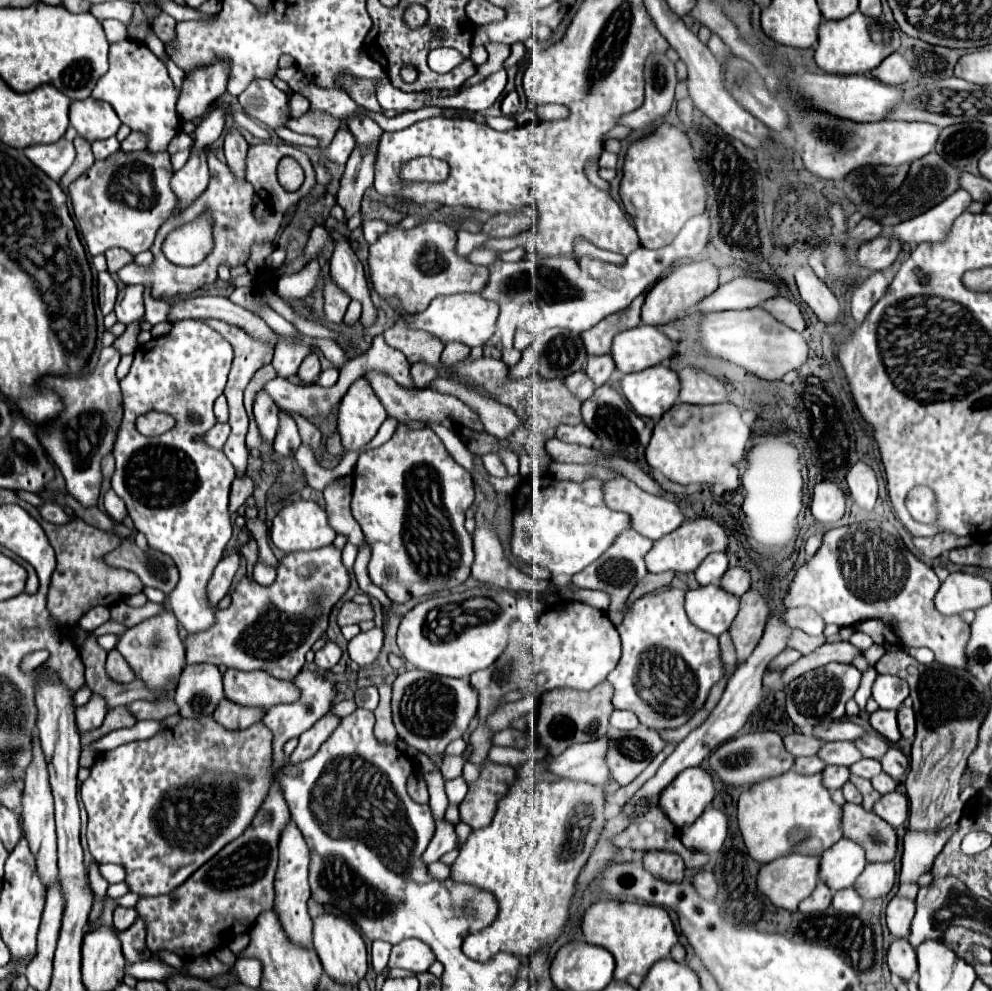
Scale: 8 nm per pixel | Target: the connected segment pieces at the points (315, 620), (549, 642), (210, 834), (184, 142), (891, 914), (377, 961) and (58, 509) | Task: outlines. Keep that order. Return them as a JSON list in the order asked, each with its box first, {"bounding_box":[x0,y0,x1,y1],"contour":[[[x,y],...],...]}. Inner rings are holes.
[{"bounding_box":[186,545,350,681],"contour":[[[326,545],[314,551],[294,551],[284,555],[276,567],[276,581],[270,587],[258,585],[254,579],[242,577],[232,593],[232,603],[226,609],[216,611],[216,623],[200,633],[186,637],[186,665],[212,663],[234,667],[242,671],[266,671],[278,679],[292,681],[304,665],[304,655],[326,633],[332,607],[350,587],[348,569],[342,563],[342,551],[334,545]]]},{"bounding_box":[530,601,620,695],"contour":[[[558,601],[546,609],[546,613],[540,617],[536,629],[530,635],[530,649],[534,655],[534,691],[538,695],[556,689],[556,687],[570,687],[570,689],[582,689],[588,691],[602,683],[606,675],[618,665],[620,661],[620,637],[608,615],[600,609],[594,609],[580,601]]]},{"bounding_box":[80,717,272,897],"contour":[[[212,717],[180,719],[178,725],[162,729],[150,739],[130,741],[100,753],[90,777],[80,785],[80,799],[88,813],[90,853],[98,863],[122,865],[130,891],[140,897],[166,895],[246,831],[268,795],[270,771],[272,731],[262,721],[248,729],[230,731]],[[210,747],[238,747],[238,763],[228,763],[224,753],[212,755]]]},{"bounding_box":[168,131,192,155],"contour":[[[180,131],[180,133],[170,141],[170,145],[168,145],[168,153],[170,153],[170,155],[174,155],[176,151],[188,149],[188,147],[190,147],[190,143],[192,143],[192,137],[190,137],[190,135],[186,135],[184,131]]]},{"bounding_box":[886,897,916,937],"contour":[[[892,897],[886,909],[888,929],[894,937],[908,937],[916,903],[906,897]]]},{"bounding_box":[370,941,392,973],"contour":[[[374,941],[374,943],[372,943],[370,957],[372,957],[372,967],[374,967],[376,973],[382,973],[382,969],[388,965],[390,949],[392,949],[392,945],[386,943],[386,941]]]},{"bounding_box":[38,502,75,525],"contour":[[[46,502],[44,505],[40,505],[38,511],[40,511],[40,517],[42,517],[44,521],[56,525],[65,525],[75,519],[75,516],[68,517],[63,507],[54,502]]]}]

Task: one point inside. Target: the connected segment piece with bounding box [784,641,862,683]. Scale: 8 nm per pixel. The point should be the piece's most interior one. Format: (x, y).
(843, 652)

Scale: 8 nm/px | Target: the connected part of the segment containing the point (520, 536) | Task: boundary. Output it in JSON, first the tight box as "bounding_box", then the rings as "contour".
{"bounding_box":[512,475,630,599],"contour":[[[546,475],[532,485],[530,497],[518,499],[514,507],[512,551],[524,563],[546,567],[552,573],[552,583],[560,589],[562,599],[572,599],[572,575],[600,557],[606,547],[612,545],[612,539],[628,527],[630,519],[626,513],[606,507],[600,479],[590,477],[582,483],[574,483]]]}

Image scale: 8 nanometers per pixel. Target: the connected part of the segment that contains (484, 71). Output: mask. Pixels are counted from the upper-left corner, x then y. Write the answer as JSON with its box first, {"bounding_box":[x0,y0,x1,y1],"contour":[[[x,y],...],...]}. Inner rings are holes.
{"bounding_box":[464,43,510,87],"contour":[[[486,43],[486,51],[488,51],[488,61],[478,67],[476,74],[466,81],[464,87],[480,83],[480,81],[486,78],[486,75],[502,69],[504,61],[510,55],[510,45],[504,45],[504,43]]]}

